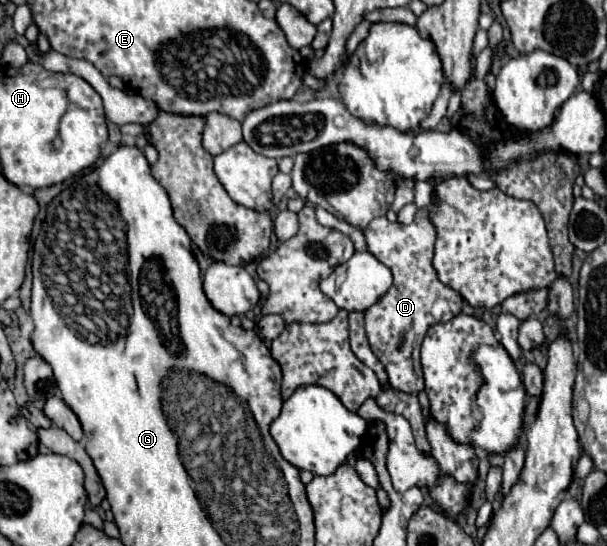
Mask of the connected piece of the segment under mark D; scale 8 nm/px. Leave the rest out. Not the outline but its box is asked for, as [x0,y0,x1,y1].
[365,216,463,394]

